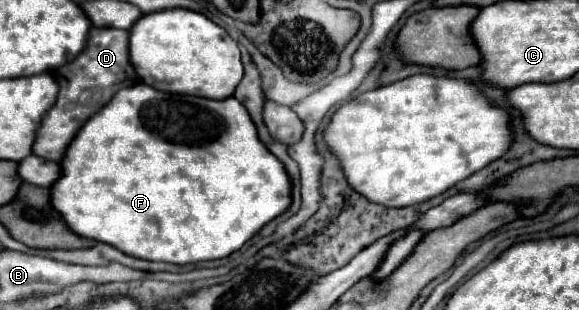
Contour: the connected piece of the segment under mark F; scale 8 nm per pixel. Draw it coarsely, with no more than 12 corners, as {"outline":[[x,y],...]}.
{"outline":[[119,91],[67,147],[81,237],[223,259],[291,207],[247,109]]}

